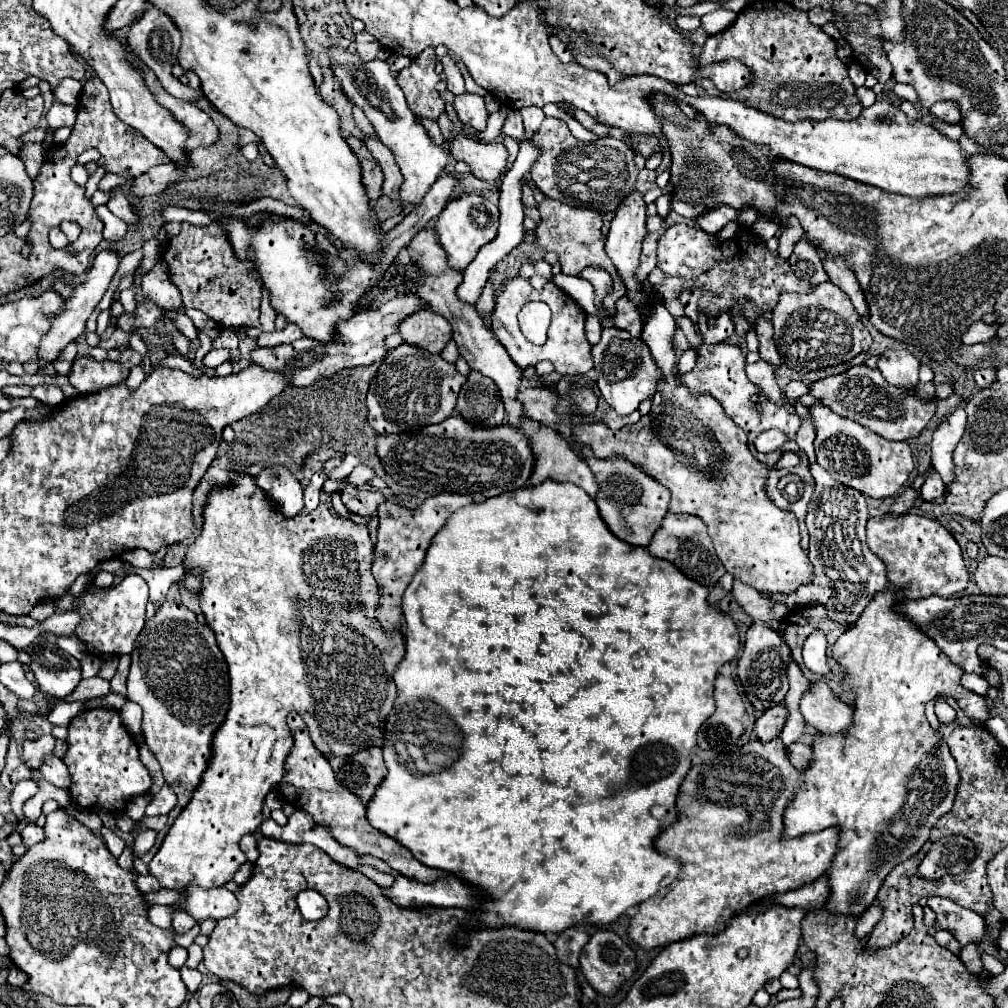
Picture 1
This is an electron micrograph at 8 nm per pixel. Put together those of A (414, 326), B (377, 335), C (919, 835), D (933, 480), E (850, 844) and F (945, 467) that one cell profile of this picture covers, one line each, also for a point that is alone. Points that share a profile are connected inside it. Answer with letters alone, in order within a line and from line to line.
A
B
C E
D
F

